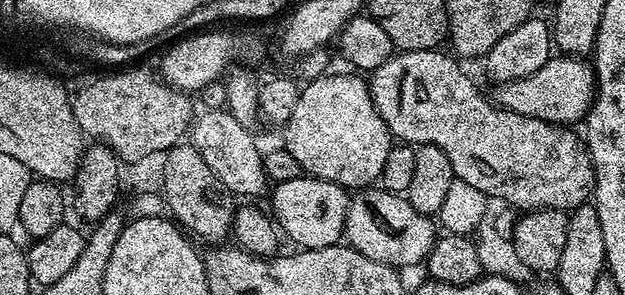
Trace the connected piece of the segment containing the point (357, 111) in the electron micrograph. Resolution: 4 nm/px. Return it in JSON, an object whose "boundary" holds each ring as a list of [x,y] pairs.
{"boundary":[[[326,72],[320,78],[304,83],[299,104],[295,104],[295,116],[291,116],[283,130],[284,145],[291,152],[291,156],[299,160],[306,175],[322,178],[346,188],[369,188],[380,179],[383,164],[387,161],[387,152],[395,145],[395,139],[389,133],[389,124],[382,120],[371,100],[368,81],[356,73],[348,73]]]}

